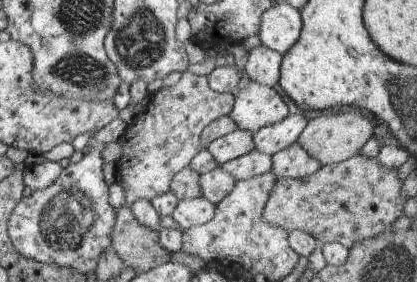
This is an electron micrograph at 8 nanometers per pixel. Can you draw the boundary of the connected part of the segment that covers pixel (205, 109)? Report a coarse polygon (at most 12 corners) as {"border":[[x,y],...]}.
{"border":[[185,71],[119,137],[125,205],[170,191],[235,93]]}

